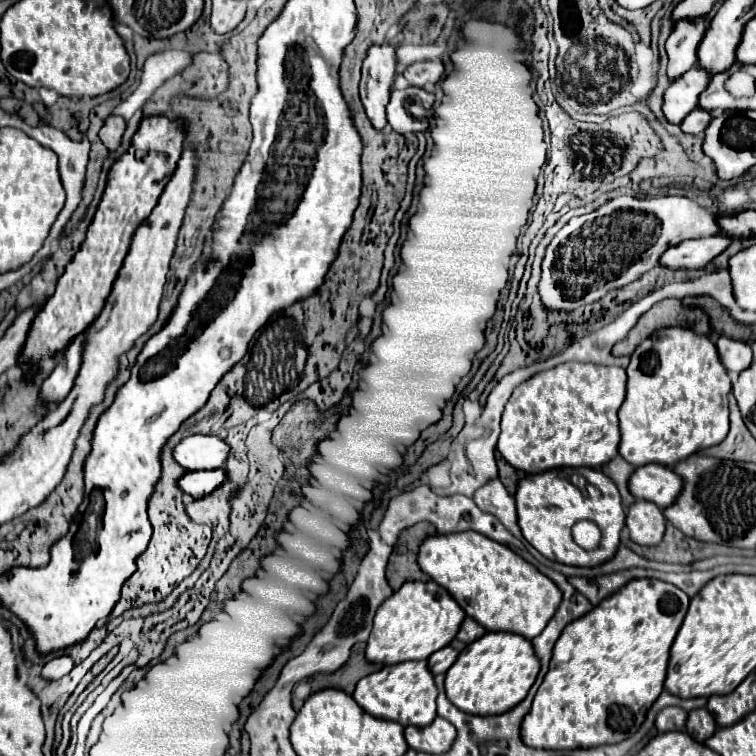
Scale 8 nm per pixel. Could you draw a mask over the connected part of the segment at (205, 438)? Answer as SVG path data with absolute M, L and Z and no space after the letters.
M189 435L175 445L173 459L185 471L219 469L227 459L227 445L215 435Z

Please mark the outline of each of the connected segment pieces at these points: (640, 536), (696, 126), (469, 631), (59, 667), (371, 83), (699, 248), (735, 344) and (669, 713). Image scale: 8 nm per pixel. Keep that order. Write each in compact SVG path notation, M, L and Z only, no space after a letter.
M635 501L627 509L627 529L631 541L639 545L657 545L665 533L665 517L651 501Z
M693 109L681 123L681 131L687 133L687 135L699 135L703 131L703 127L707 127L711 115L707 111L699 111L699 109Z
M465 617L463 623L461 623L461 629L457 633L457 639L463 641L463 643L471 643L475 639L479 639L481 635L485 635L485 627L481 627L479 623L475 623L471 617Z
M57 655L53 657L49 663L45 663L43 667L43 677L45 679L59 679L63 675L67 675L67 671L71 671L73 667L73 659L69 655Z
M391 45L371 47L371 51L367 51L367 59L363 61L359 95L367 119L377 131L383 131L387 125L385 105L389 99L393 75L395 75L395 47Z
M723 235L681 241L679 245L669 247L661 255L659 265L667 267L667 269L673 269L673 271L677 271L677 269L703 269L729 243L731 243L731 239L723 237Z
M719 335L715 339L719 357L725 365L725 369L729 371L731 379L735 379L743 369L747 369L751 365L751 345L739 339L731 339L725 335Z
M667 707L663 709L659 715L657 715L657 729L661 733L665 731L683 731L685 729L685 719L687 719L687 711L681 709L681 707Z

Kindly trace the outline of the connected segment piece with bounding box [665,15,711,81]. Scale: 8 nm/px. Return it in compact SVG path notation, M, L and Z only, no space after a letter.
M707 15L705 19L697 21L679 21L673 27L673 33L669 35L665 49L667 49L667 77L669 81L679 79L685 71L689 71L695 65L695 47L699 45L699 39L703 37L703 31L709 23Z

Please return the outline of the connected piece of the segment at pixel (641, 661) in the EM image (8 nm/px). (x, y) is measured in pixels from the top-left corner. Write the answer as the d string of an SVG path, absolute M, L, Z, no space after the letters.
M631 579L627 585L623 585L619 591L611 593L607 599L603 599L595 609L591 609L587 615L575 619L573 623L569 623L561 637L557 639L555 647L553 647L553 657L551 657L551 669L547 671L541 687L537 689L537 695L533 699L533 705L529 709L529 713L523 719L521 725L521 739L523 743L527 743L529 747L539 747L539 749L577 749L577 747L597 747L597 745L605 745L605 743L619 743L623 739L627 739L633 731L637 731L647 715L647 709L655 703L655 699L659 697L659 693L663 691L663 681L665 681L665 673L667 673L667 661L669 661L669 647L687 615L687 607L689 607L689 597L687 593L683 593L677 585L673 583L665 583L659 579Z

